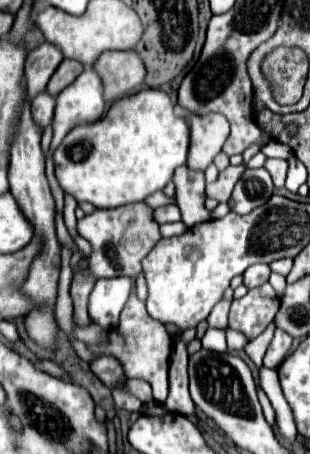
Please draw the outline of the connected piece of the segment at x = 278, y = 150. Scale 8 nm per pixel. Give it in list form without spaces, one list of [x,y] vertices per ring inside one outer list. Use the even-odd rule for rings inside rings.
[[[272,140],[266,148],[262,148],[262,152],[268,156],[268,158],[284,158],[288,160],[292,156],[292,148],[288,148],[286,144],[280,144],[276,140]]]

